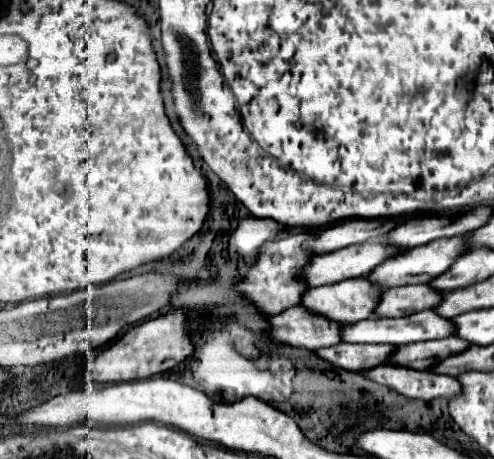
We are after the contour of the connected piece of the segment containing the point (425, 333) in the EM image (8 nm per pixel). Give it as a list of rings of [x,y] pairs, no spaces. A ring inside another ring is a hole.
[[[419,311],[415,315],[399,317],[399,319],[363,319],[359,323],[351,323],[343,329],[341,339],[347,343],[389,343],[389,345],[407,345],[429,339],[445,339],[451,337],[451,319],[443,319],[435,315],[435,311]]]

